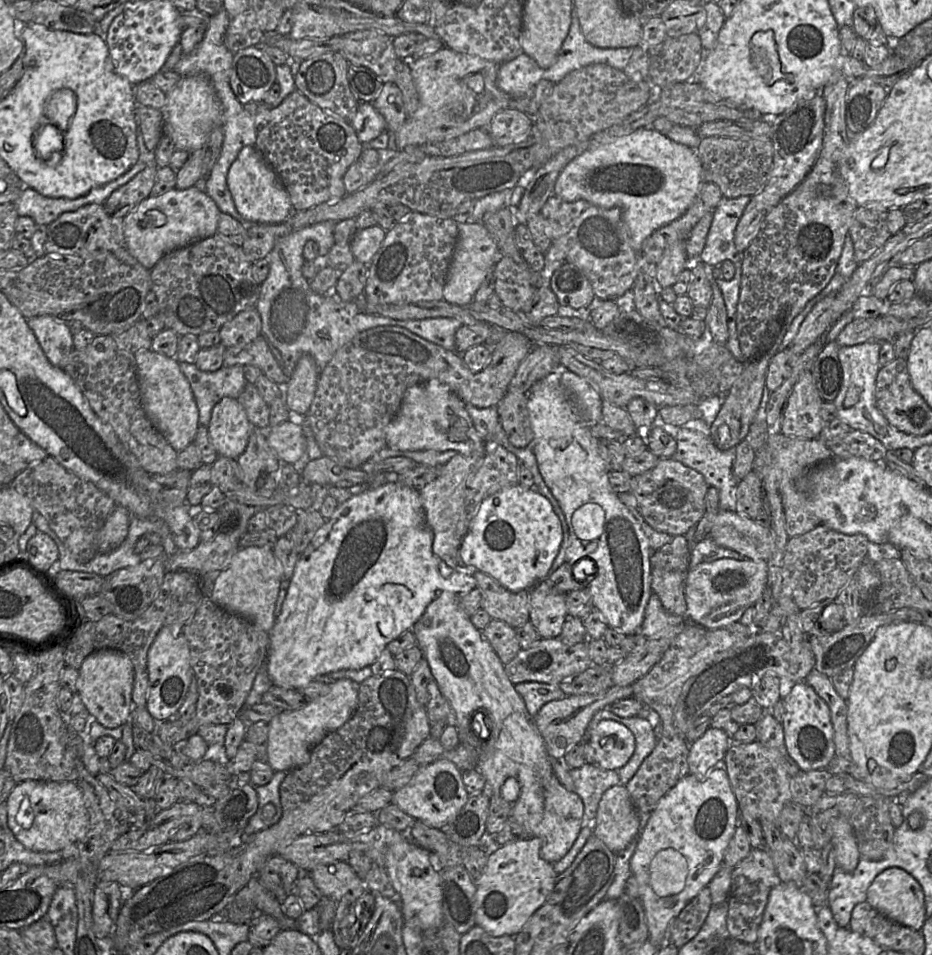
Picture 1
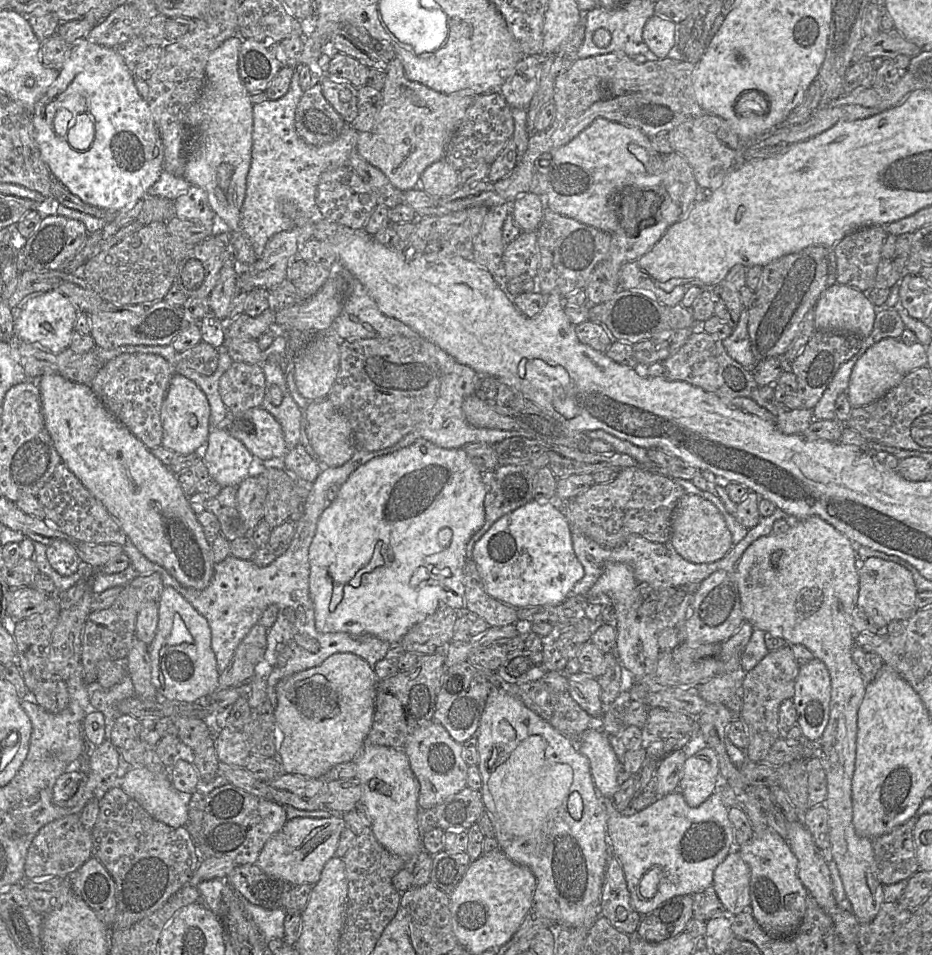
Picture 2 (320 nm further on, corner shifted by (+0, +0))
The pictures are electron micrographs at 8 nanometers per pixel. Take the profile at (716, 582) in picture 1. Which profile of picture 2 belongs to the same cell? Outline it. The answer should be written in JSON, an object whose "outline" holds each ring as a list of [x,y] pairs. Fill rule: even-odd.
{"outline":[[[814,515],[798,520],[796,525],[790,526],[783,534],[771,533],[752,542],[741,556],[734,575],[741,595],[741,610],[745,621],[750,622],[754,629],[779,635],[789,645],[805,646],[828,669],[831,684],[828,723],[820,741],[809,743],[817,745],[817,755],[813,756],[819,757],[826,775],[827,794],[824,805],[828,812],[832,860],[837,865],[852,912],[860,923],[869,923],[877,916],[884,903],[884,890],[878,877],[872,842],[859,836],[852,824],[851,787],[855,763],[857,712],[866,686],[860,668],[851,657],[856,634],[852,628],[852,612],[857,606],[859,564],[856,546],[832,525]],[[777,551],[781,552],[781,556],[774,565],[772,555]]]}

